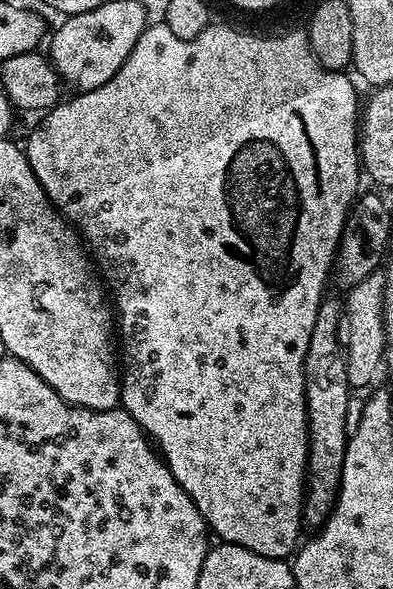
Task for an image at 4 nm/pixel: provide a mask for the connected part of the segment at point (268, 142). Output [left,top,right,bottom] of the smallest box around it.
[23,24,363,560]

